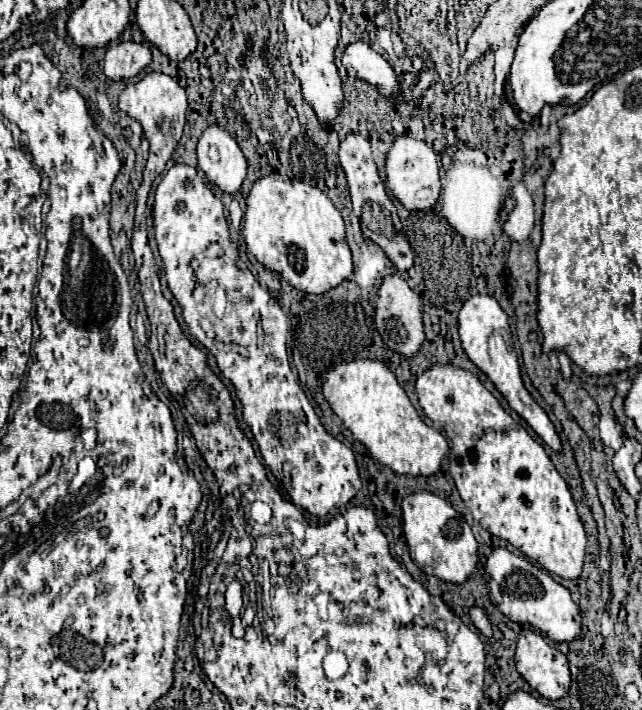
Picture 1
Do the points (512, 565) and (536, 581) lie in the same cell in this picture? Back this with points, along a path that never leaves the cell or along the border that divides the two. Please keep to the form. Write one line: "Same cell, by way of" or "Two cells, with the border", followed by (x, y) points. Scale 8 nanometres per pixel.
Same cell, by way of (527, 569)

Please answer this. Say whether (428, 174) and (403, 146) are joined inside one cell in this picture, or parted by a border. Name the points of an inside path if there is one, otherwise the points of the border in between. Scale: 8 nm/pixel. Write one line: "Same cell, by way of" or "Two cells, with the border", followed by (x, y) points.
Same cell, by way of (413, 159)

